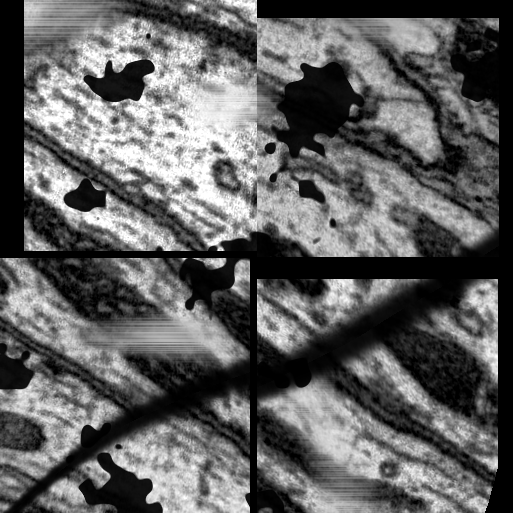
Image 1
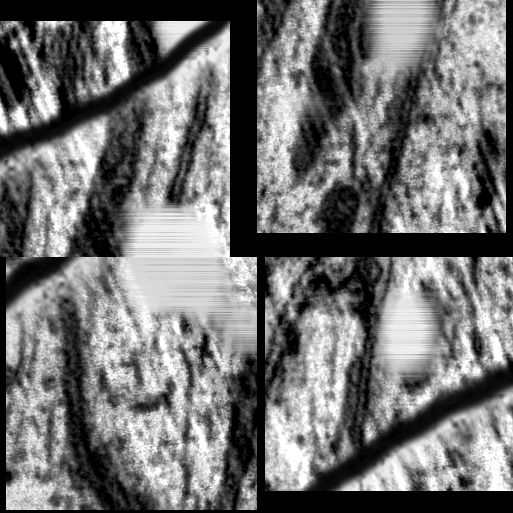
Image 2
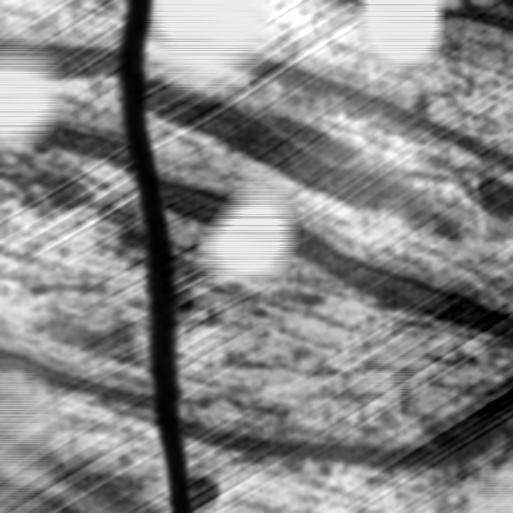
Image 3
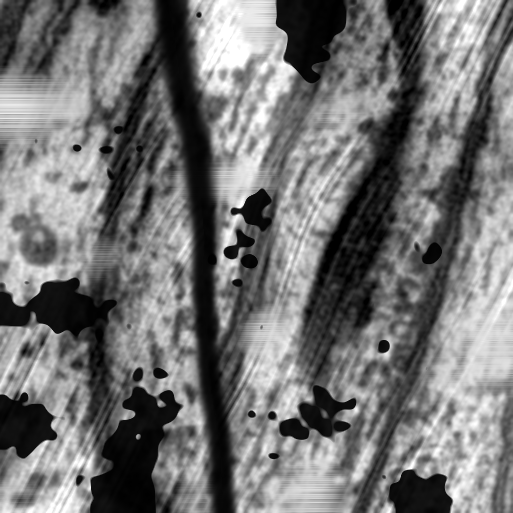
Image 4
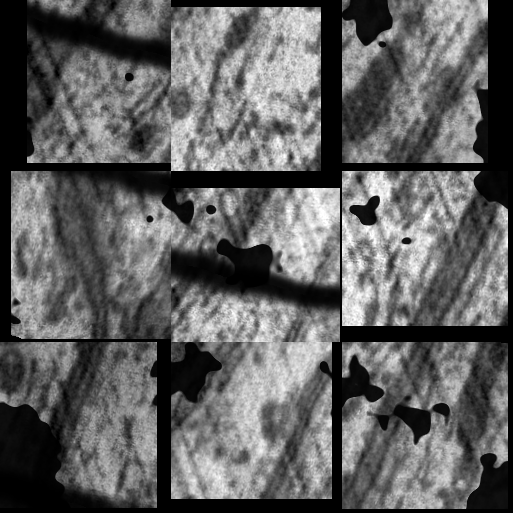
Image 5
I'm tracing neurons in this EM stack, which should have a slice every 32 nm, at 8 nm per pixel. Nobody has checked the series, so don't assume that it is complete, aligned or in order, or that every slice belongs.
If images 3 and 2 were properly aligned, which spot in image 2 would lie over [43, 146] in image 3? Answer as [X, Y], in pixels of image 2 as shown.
[55, 46]

